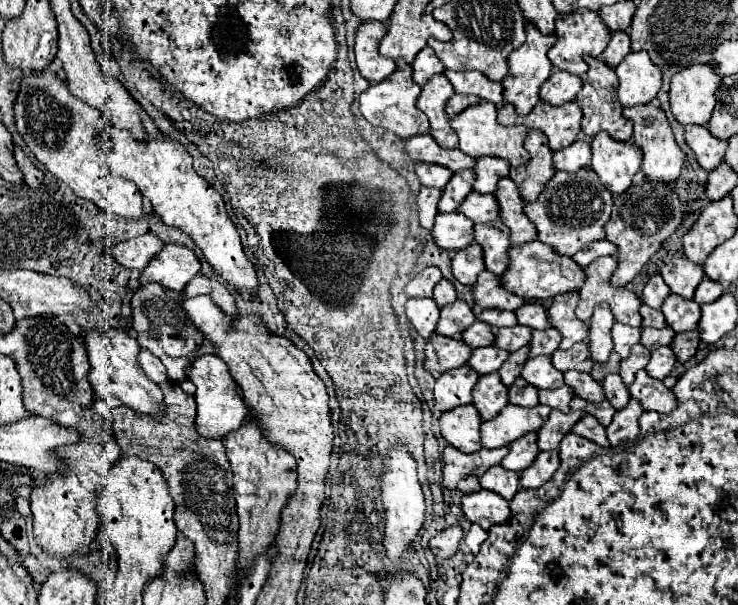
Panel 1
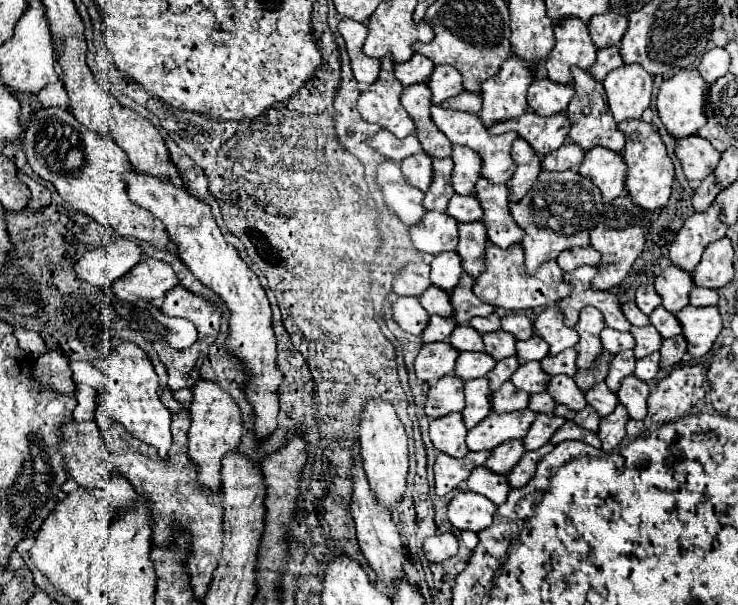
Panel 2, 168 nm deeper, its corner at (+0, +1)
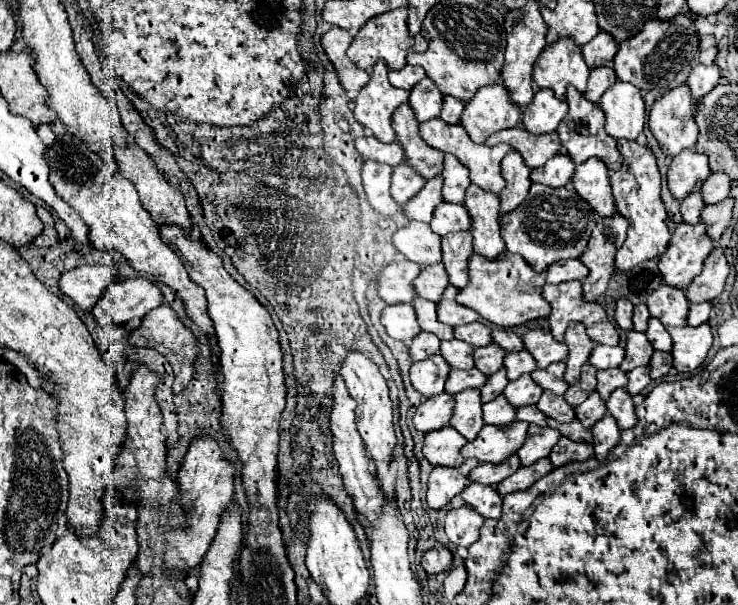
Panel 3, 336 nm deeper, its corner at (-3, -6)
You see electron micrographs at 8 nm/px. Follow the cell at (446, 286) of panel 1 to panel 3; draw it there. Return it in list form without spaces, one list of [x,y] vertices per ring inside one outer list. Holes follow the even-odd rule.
[[[422,297],[414,299],[414,309],[418,315],[418,323],[422,327],[422,331],[434,333],[440,339],[452,339],[454,337],[454,329],[450,325],[444,325],[442,321],[438,321],[436,315],[436,303],[434,301],[426,301]]]

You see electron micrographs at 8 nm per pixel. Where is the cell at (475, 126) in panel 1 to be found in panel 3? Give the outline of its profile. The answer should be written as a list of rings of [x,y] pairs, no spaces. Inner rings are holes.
[[[440,117],[420,123],[420,135],[422,135],[422,139],[424,139],[430,147],[442,149],[444,153],[456,155],[456,157],[470,169],[472,183],[476,183],[478,187],[482,187],[482,189],[486,189],[486,191],[492,191],[492,193],[500,193],[500,191],[506,187],[506,181],[504,181],[504,177],[502,177],[502,171],[500,171],[500,161],[512,151],[510,145],[506,145],[506,143],[498,143],[498,145],[494,145],[494,147],[478,145],[478,143],[474,143],[474,141],[470,139],[468,131],[466,131],[462,125],[448,125],[448,123],[444,123]]]

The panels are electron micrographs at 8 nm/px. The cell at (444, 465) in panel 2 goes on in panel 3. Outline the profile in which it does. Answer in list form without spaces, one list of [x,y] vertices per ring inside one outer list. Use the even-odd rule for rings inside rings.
[[[466,459],[460,467],[434,467],[428,479],[428,507],[444,509],[468,485],[468,475],[478,463],[478,459]]]

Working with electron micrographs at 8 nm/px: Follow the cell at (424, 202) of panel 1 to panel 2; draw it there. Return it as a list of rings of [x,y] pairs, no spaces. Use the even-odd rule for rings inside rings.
[[[387,160],[377,166],[375,182],[383,194],[387,208],[395,212],[403,224],[411,226],[419,222],[419,218],[425,214],[425,208],[421,204],[423,192],[415,190],[413,186],[407,186],[397,162]]]

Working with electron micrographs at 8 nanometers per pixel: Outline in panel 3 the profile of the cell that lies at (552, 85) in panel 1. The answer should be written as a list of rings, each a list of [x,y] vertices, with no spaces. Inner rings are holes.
[[[540,89],[534,95],[532,103],[524,107],[522,121],[530,133],[540,135],[540,133],[556,131],[556,127],[562,123],[566,113],[568,113],[566,101],[560,101],[550,89]]]

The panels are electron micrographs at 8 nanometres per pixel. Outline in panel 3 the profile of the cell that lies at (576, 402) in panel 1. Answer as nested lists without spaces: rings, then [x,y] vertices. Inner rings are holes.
[[[548,419],[546,423],[548,423],[548,427],[558,429],[562,435],[570,437],[572,441],[582,441],[582,443],[592,443],[594,441],[592,431],[586,429],[586,427],[582,427],[582,423],[578,419],[576,421],[570,421],[570,423],[558,423],[554,419]]]

